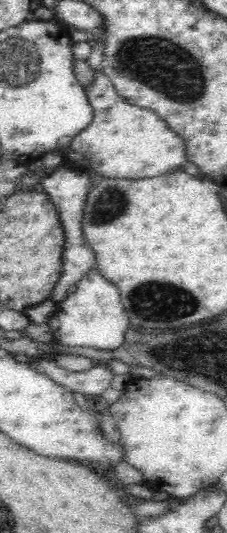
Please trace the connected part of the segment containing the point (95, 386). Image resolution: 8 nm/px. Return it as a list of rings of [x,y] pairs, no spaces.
[[[41,357],[40,361],[30,361],[38,371],[45,371],[51,379],[65,387],[70,393],[81,393],[94,398],[110,388],[115,375],[106,366],[95,366],[88,371],[69,372],[53,361]]]

